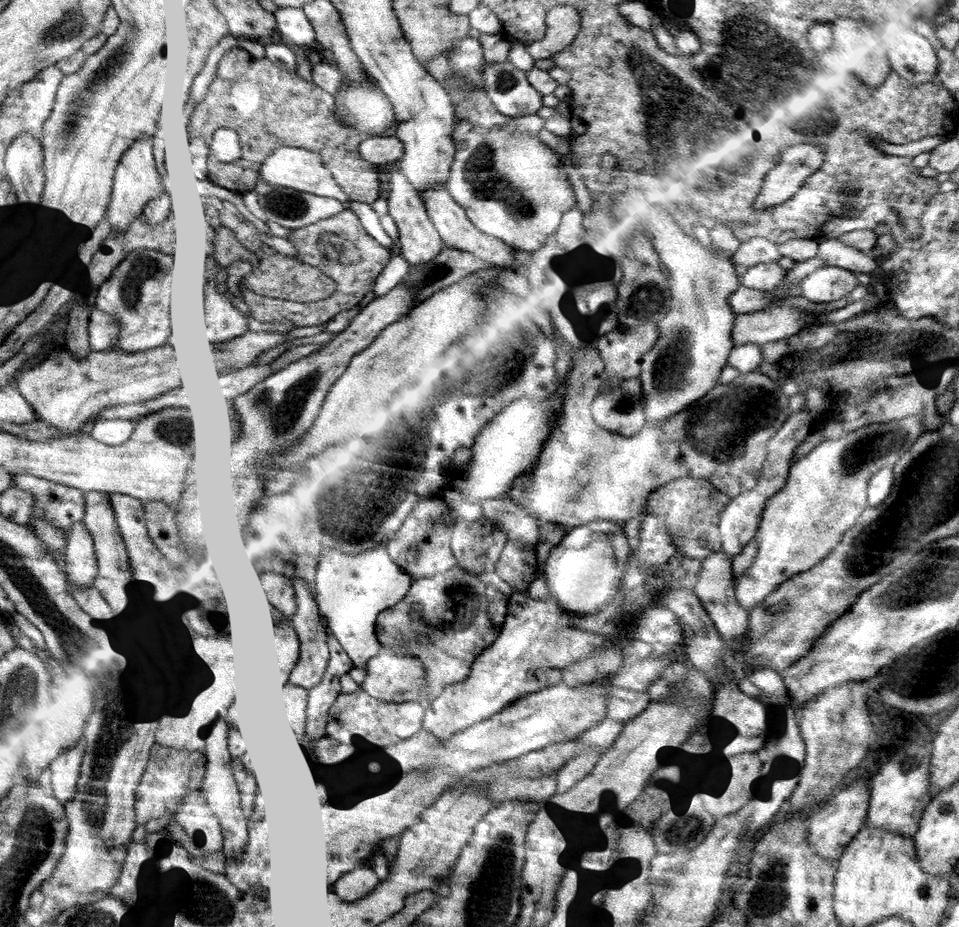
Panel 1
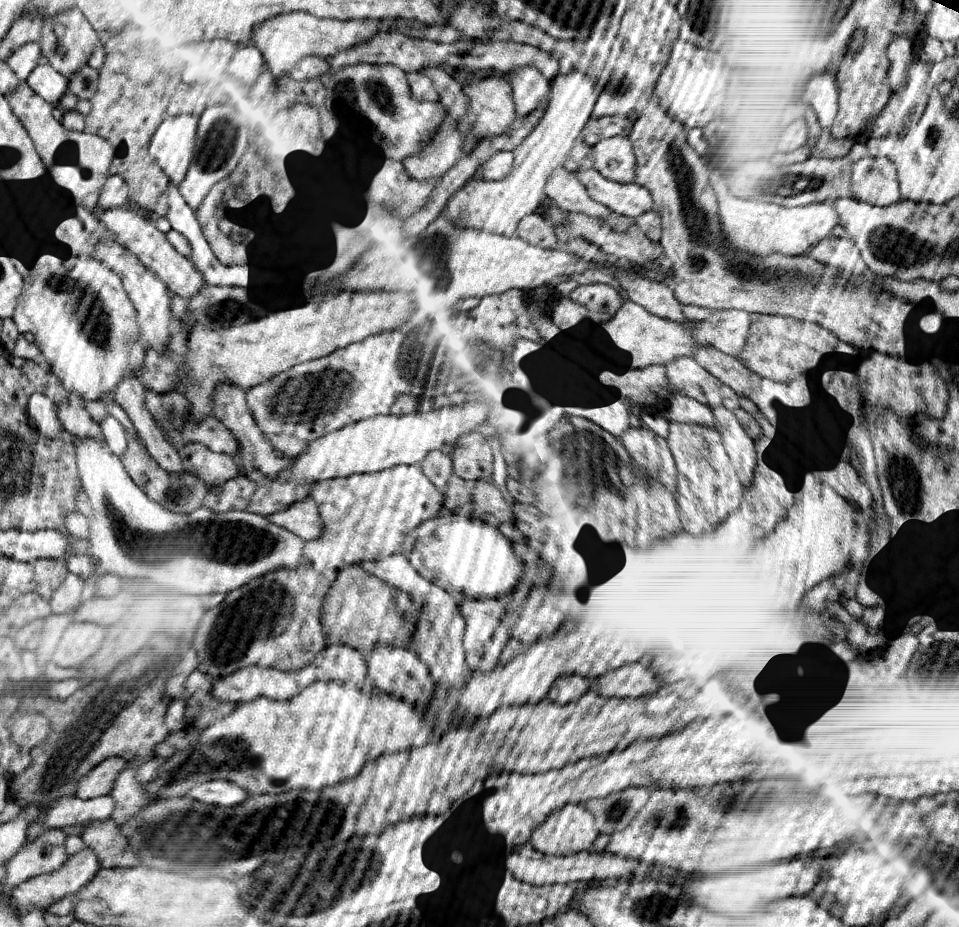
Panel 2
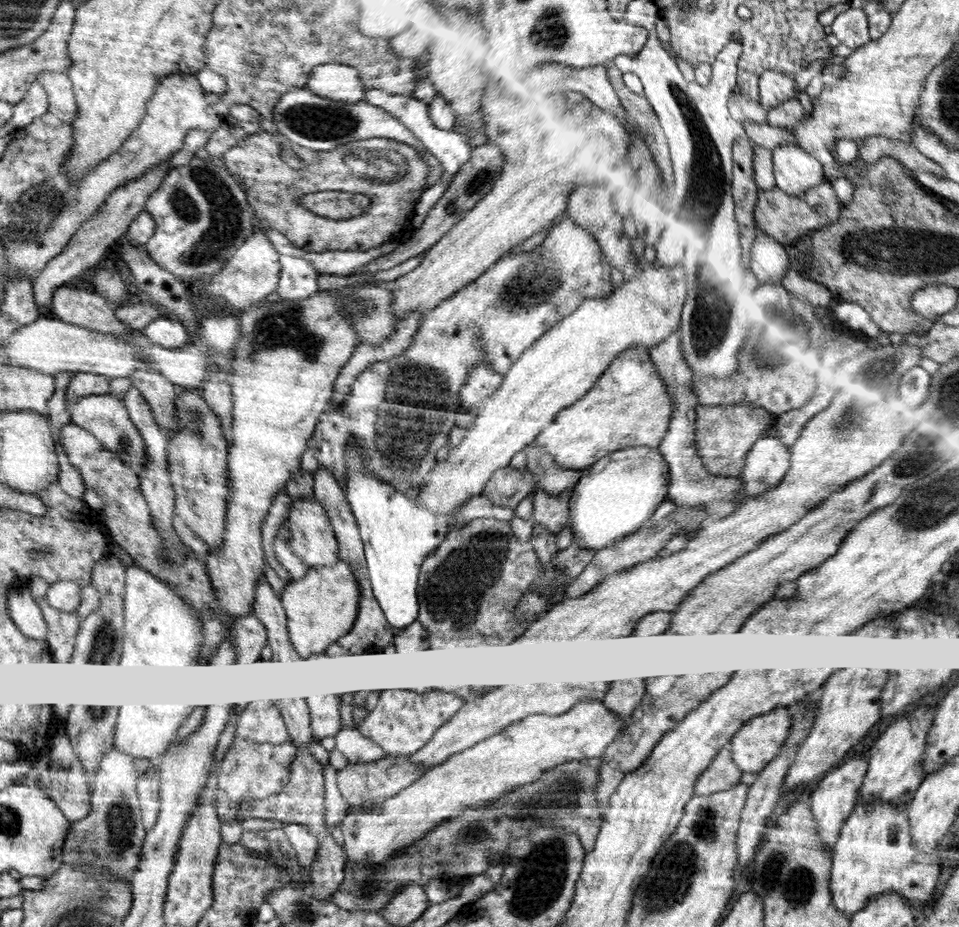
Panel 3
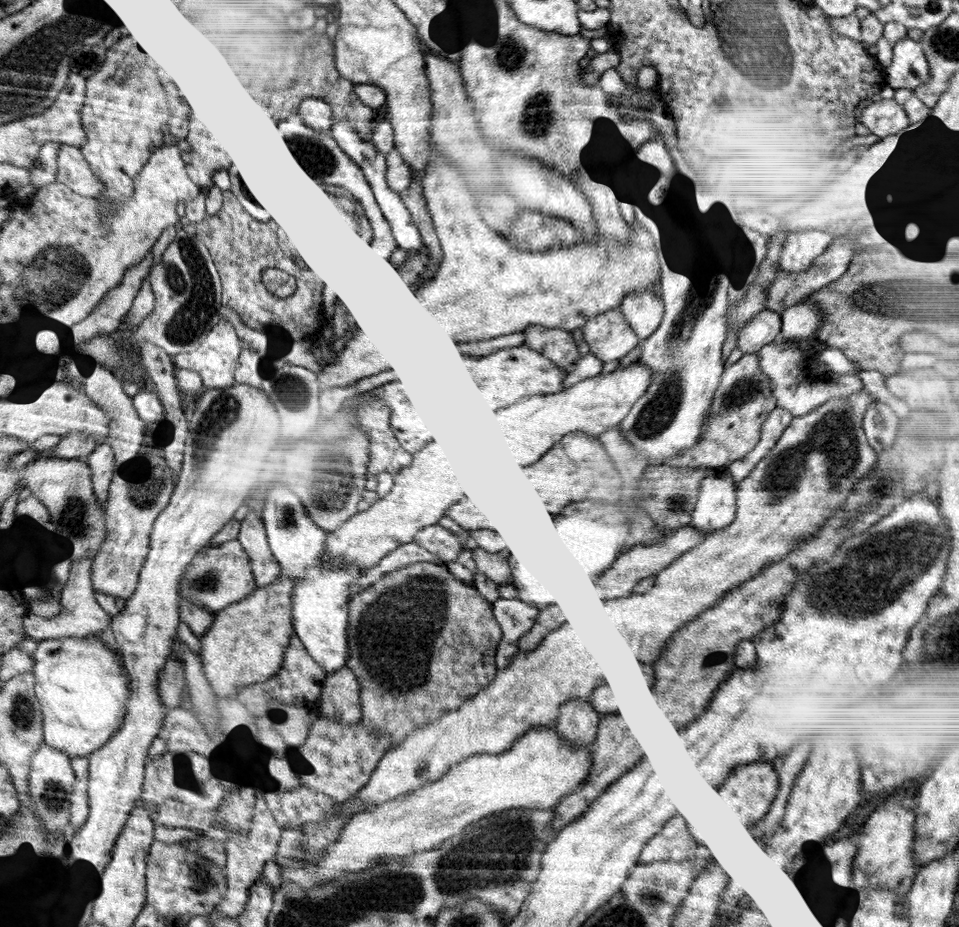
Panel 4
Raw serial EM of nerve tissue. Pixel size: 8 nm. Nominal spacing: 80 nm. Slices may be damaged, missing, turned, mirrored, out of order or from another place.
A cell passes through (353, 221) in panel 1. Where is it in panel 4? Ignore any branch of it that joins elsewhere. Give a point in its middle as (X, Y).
(237, 248)

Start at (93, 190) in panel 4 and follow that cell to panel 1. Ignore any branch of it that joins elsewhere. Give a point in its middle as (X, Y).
(24, 161)

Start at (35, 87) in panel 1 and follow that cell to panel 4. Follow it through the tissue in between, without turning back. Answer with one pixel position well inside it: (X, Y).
(18, 145)

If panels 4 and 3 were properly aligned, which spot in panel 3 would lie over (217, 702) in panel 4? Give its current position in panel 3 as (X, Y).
(299, 654)

